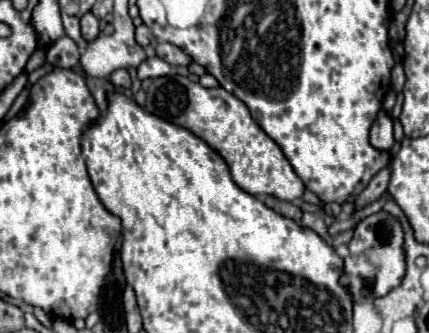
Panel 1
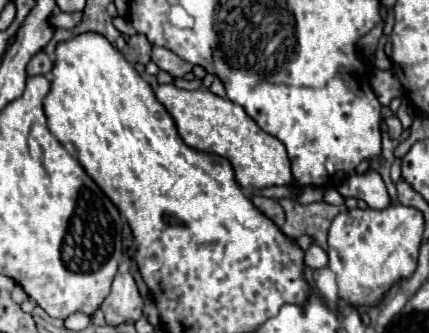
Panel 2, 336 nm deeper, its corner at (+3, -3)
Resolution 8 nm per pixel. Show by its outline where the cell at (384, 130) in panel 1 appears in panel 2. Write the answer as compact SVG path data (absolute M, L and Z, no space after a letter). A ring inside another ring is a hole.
M368 172L362 176L348 176L340 186L338 192L348 198L354 196L358 200L364 200L374 210L384 210L390 204L390 196L386 192L386 186L376 172Z

